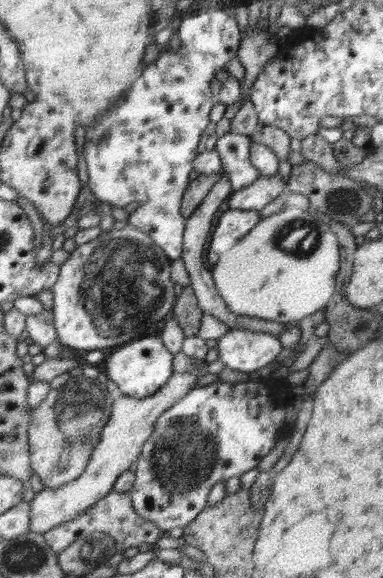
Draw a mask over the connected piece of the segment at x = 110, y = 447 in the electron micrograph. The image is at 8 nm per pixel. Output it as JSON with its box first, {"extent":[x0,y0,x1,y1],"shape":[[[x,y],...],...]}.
{"extent":[30,360,209,535],"shape":[[[201,360],[195,372],[173,372],[168,382],[154,394],[146,398],[123,395],[113,402],[108,422],[101,432],[101,440],[94,447],[92,456],[84,472],[68,484],[56,489],[44,488],[37,492],[30,504],[30,531],[44,535],[56,526],[62,525],[84,513],[86,509],[96,505],[113,490],[116,479],[138,460],[138,455],[147,438],[154,432],[157,418],[174,406],[178,400],[186,396],[190,389],[202,382],[201,374],[207,371],[209,362]]]}

